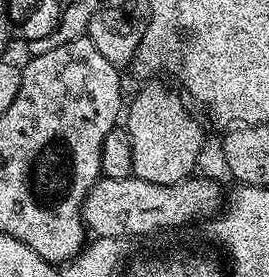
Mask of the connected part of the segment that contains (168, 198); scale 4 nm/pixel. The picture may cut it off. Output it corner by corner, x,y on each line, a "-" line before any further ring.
191,176
176,184
148,184
148,180
128,177
112,180
99,177
88,192
82,205
82,222
94,238
138,238
141,234
154,234
169,226
186,226
201,218
210,220
224,205
224,190
210,178

